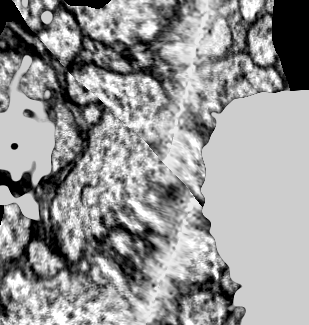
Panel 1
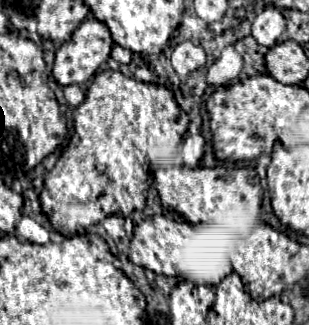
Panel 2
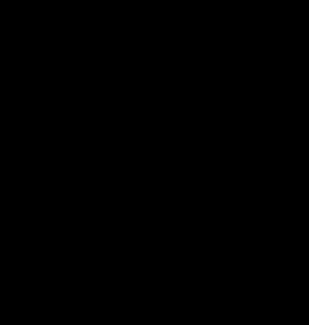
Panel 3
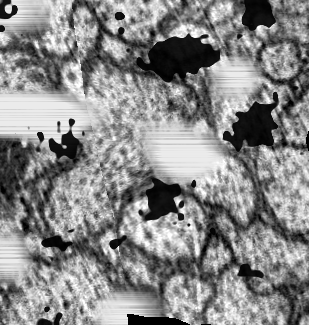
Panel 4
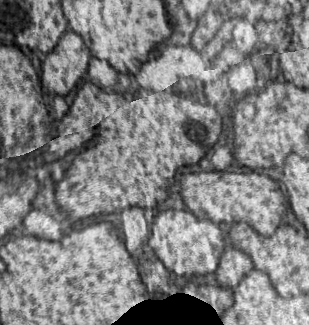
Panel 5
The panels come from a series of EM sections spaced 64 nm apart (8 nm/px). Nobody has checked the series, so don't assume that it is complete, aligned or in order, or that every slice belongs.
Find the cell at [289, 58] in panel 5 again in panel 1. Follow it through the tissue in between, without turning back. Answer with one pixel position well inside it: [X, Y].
[264, 42]

